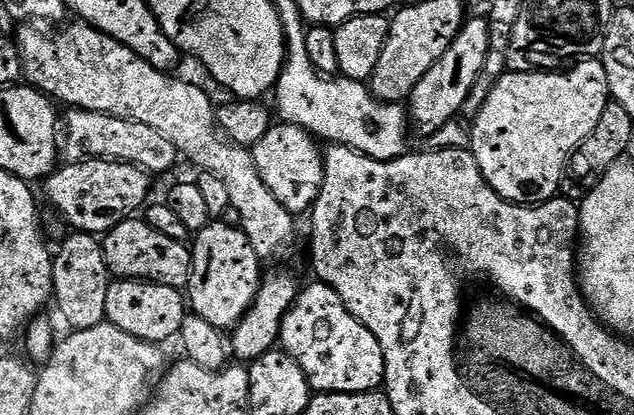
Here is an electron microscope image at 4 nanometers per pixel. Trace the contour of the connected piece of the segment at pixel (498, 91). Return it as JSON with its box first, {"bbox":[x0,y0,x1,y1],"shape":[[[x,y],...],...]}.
{"bbox":[470,57,610,205],"shape":[[[584,57],[577,67],[559,75],[556,71],[509,70],[488,91],[480,112],[476,115],[476,124],[470,127],[470,150],[478,161],[482,177],[511,203],[535,205],[545,203],[560,195],[560,185],[566,178],[568,159],[577,145],[590,137],[594,125],[602,117],[602,109],[610,101],[608,78],[603,62],[596,57]]]}

